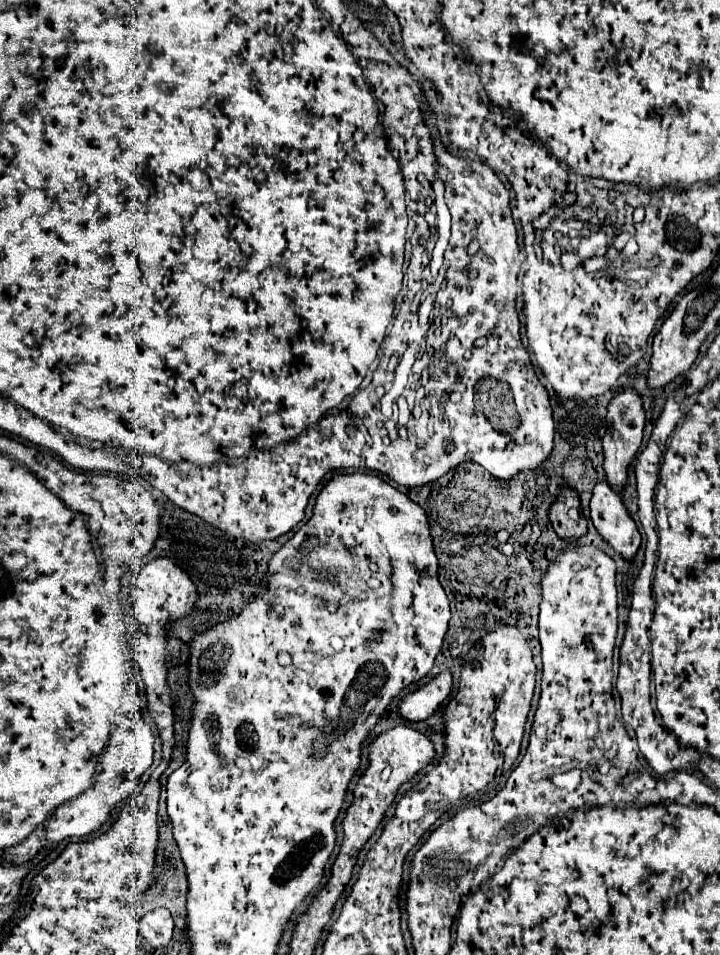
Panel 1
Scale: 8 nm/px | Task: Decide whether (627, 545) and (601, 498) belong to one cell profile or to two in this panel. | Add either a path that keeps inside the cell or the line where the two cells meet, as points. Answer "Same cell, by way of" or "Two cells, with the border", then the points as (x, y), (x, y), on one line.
Same cell, by way of (626, 548)

